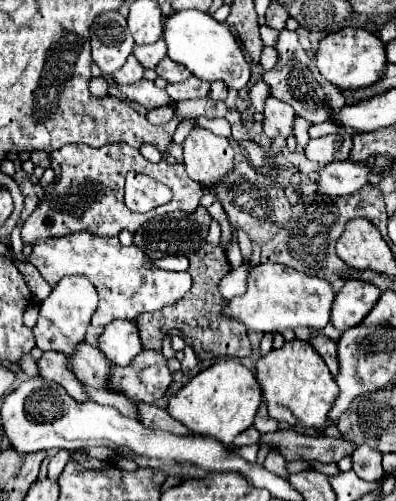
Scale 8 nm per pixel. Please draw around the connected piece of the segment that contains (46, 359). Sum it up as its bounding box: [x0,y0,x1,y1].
[37,350,89,402]

